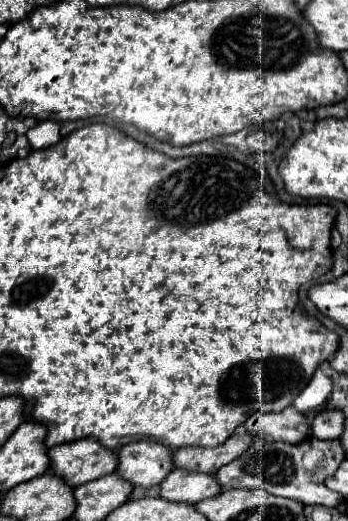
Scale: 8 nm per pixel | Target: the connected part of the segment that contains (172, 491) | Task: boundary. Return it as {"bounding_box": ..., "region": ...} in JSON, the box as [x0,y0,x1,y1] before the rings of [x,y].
{"bounding_box":[161,469,219,503],"region":[[[173,469],[161,483],[161,499],[173,503],[199,503],[215,497],[219,491],[213,475],[191,473],[185,469]]]}

